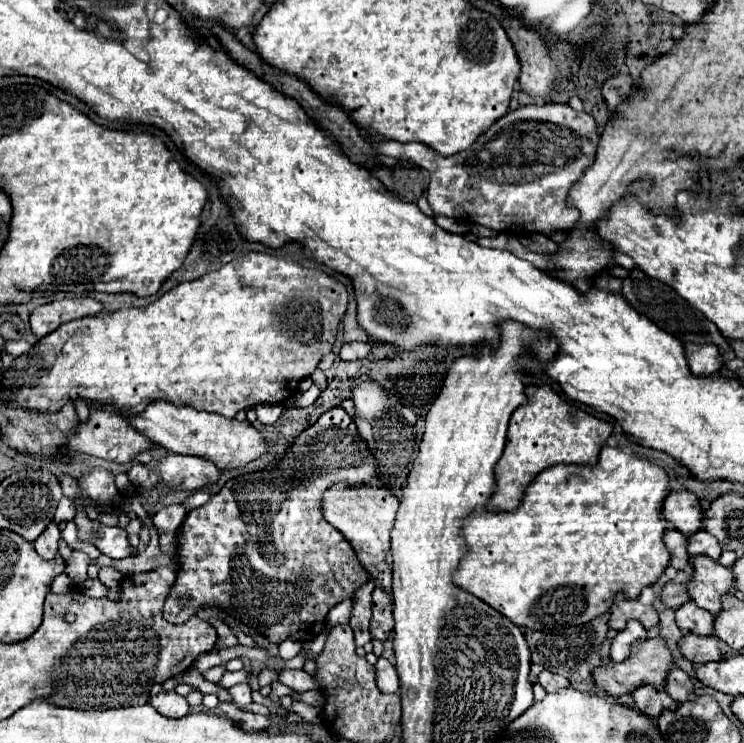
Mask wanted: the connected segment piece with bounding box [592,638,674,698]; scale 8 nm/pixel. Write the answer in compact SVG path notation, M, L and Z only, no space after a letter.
M648 638L648 640L638 640L636 644L632 644L632 650L630 650L630 656L624 660L624 662L614 662L610 660L608 664L604 664L602 668L594 668L592 670L592 680L598 688L602 688L608 696L612 698L618 698L622 694L630 694L634 692L636 688L644 686L644 684L650 684L654 688L664 688L664 680L666 680L666 674L668 670L672 668L672 656L664 644L664 640L660 638Z

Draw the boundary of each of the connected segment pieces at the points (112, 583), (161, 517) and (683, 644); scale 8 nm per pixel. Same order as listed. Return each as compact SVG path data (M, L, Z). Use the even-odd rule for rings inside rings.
M100 568L100 572L98 572L98 580L100 580L106 588L116 588L116 586L120 586L122 578L124 578L124 576L122 576L116 568Z
M166 506L166 508L162 508L154 518L152 518L152 524L154 524L154 528L156 528L156 532L158 532L158 536L160 534L164 534L164 532L176 532L178 528L180 528L180 524L182 524L182 520L186 518L186 510L184 510L184 506Z
M682 636L678 640L678 648L682 652L682 656L686 660L690 660L692 664L704 664L704 662L718 662L720 656L720 648L718 648L718 640L714 636Z

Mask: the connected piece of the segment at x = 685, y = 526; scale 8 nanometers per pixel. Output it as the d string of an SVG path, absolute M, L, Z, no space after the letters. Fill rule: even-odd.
M688 490L670 492L664 498L664 506L662 506L664 520L668 520L678 532L686 536L692 536L694 532L700 530L702 512L704 512L702 502L696 498L696 494Z

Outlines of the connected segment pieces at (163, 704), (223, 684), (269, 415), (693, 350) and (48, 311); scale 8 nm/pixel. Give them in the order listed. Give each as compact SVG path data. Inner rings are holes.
M164 690L158 692L156 696L150 698L150 704L160 714L164 714L168 718L182 718L182 716L186 716L190 712L190 704L186 702L186 698L176 694L174 690L170 690L170 692L164 692Z
M240 670L240 672L226 672L222 678L220 678L220 682L218 682L218 686L220 688L224 688L224 690L228 690L230 686L234 686L234 684L240 684L240 682L248 682L250 680L250 676L248 676L248 672L246 670Z
M260 404L258 406L258 420L262 424L266 424L266 426L268 424L274 424L280 418L282 410L284 410L282 404Z
M684 344L684 354L688 360L688 368L696 376L714 374L722 366L722 356L712 344Z
M66 298L66 300L38 306L30 316L30 324L32 324L32 332L38 338L42 338L54 332L64 322L84 318L84 316L96 316L100 312L106 312L106 308L94 298L72 298L72 300Z

